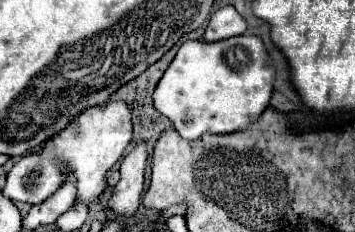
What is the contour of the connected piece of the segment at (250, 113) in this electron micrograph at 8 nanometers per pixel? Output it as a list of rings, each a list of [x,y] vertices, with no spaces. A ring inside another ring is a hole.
[[[236,35],[224,41],[206,43],[200,39],[184,41],[172,59],[170,67],[158,81],[152,101],[160,115],[168,117],[174,125],[174,129],[188,141],[198,139],[202,133],[232,133],[238,129],[244,129],[250,125],[250,121],[256,121],[262,111],[268,107],[268,101],[272,97],[274,89],[274,67],[270,65],[268,53],[264,49],[264,43],[260,37],[252,35]]]

